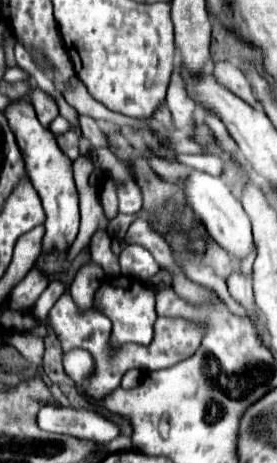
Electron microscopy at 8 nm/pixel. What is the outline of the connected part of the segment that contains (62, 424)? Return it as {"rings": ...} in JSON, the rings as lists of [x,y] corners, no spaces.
{"rings":[[[63,404],[43,406],[37,420],[39,428],[47,432],[71,434],[81,440],[95,440],[97,444],[107,444],[121,434],[119,424],[91,408],[71,408]]]}

